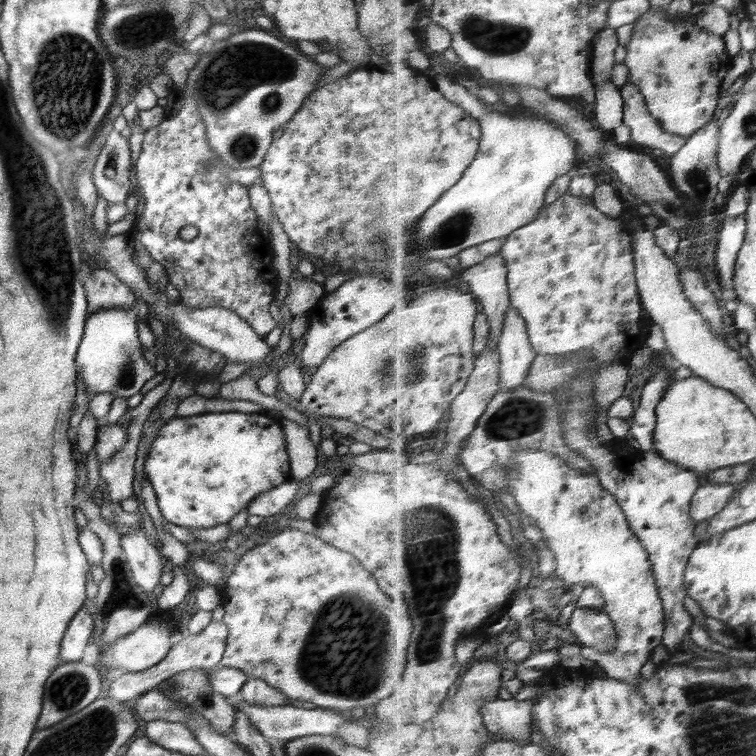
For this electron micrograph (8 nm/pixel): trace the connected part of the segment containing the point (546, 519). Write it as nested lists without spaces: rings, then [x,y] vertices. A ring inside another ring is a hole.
[[[518,452],[514,462],[510,464],[508,476],[516,504],[522,512],[531,517],[532,523],[542,530],[543,541],[547,542],[547,546],[558,557],[556,576],[564,580],[569,587],[583,582],[584,586],[594,585],[604,591],[607,600],[606,611],[617,625],[619,640],[616,641],[617,645],[606,653],[594,647],[582,646],[581,656],[601,667],[608,678],[632,682],[632,685],[641,682],[644,666],[648,664],[650,657],[652,658],[654,650],[665,643],[668,617],[658,578],[654,576],[650,552],[630,524],[626,510],[618,504],[612,492],[606,490],[599,476],[590,476],[590,472],[580,472],[572,468],[570,464],[566,464],[566,460],[562,460],[562,456],[556,456],[554,452]]]

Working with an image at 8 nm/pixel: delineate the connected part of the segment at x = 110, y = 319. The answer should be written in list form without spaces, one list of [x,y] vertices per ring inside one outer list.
[[[100,310],[92,312],[85,320],[75,365],[77,375],[82,377],[87,394],[109,392],[114,396],[130,397],[140,392],[146,381],[157,375],[155,366],[150,366],[142,356],[142,342],[138,338],[138,316],[130,310]]]

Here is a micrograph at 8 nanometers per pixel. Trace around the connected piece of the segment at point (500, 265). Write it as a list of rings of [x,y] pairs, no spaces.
[[[501,251],[496,256],[492,255],[482,261],[482,264],[461,272],[454,281],[469,285],[471,293],[479,299],[482,309],[490,319],[492,334],[485,352],[499,348],[508,308],[513,307],[508,282],[509,272],[508,262]]]

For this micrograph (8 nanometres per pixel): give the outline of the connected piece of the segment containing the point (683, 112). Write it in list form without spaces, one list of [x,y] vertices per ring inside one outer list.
[[[667,9],[650,10],[638,22],[636,34],[628,44],[628,56],[624,64],[628,66],[629,82],[636,84],[648,99],[650,113],[654,115],[667,130],[667,134],[691,137],[715,118],[718,103],[721,100],[720,88],[726,74],[734,66],[733,56],[727,48],[726,39],[718,34],[704,30],[698,24],[677,21],[669,16]]]

